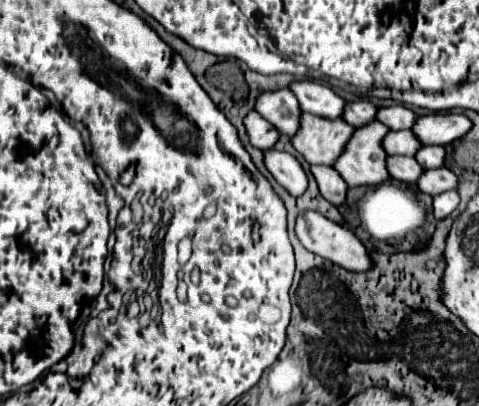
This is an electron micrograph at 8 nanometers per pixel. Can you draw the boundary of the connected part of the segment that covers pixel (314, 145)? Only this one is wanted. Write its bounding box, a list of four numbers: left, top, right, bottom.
[290,113,354,165]

